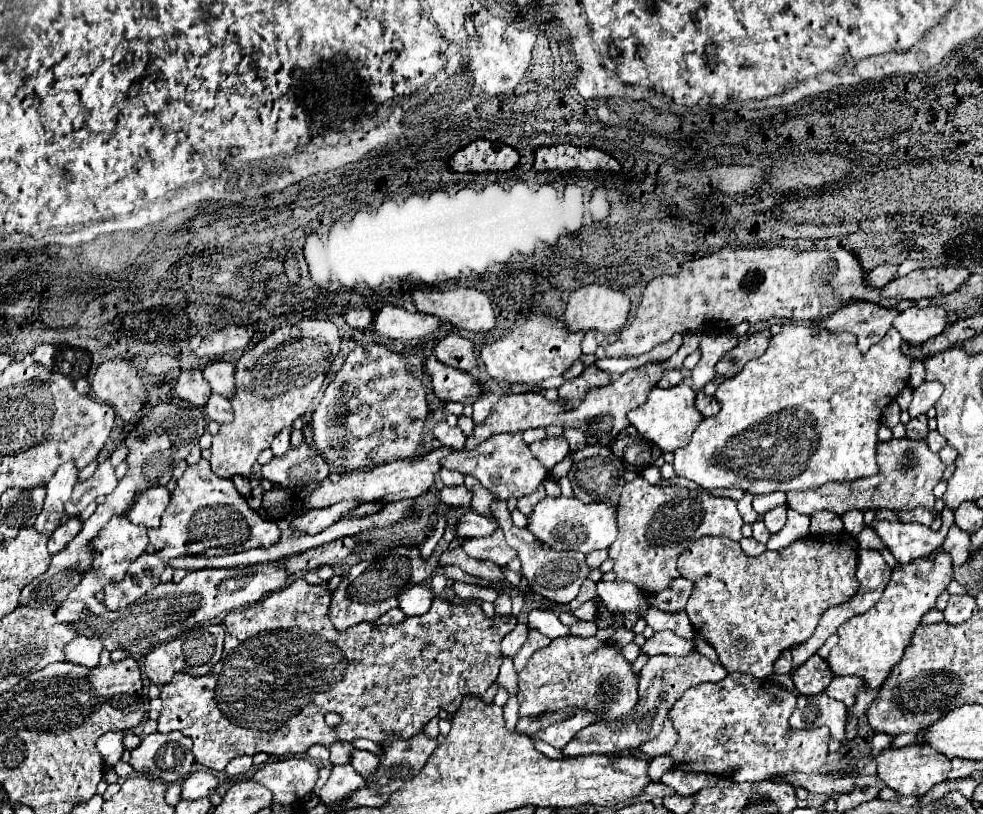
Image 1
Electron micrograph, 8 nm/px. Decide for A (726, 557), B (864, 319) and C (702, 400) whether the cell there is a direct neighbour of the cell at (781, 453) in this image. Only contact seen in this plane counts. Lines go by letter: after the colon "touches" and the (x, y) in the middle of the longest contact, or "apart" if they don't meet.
A: apart
B: touches (853, 335)
C: touches (717, 412)

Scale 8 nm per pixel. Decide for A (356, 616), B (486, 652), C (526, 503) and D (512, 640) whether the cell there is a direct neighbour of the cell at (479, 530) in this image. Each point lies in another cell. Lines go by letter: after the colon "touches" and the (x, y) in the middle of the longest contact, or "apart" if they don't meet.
A: touches (453, 530)
B: apart
C: apart
D: apart

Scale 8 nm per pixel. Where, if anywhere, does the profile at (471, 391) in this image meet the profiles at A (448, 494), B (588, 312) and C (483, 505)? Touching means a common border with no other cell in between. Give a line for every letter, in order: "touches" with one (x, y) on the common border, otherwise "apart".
A: apart
B: apart
C: apart

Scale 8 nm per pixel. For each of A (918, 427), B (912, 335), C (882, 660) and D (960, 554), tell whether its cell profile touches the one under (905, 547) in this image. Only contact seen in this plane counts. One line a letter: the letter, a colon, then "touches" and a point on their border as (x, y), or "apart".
A: apart
B: apart
C: touches (917, 558)
D: touches (945, 536)

